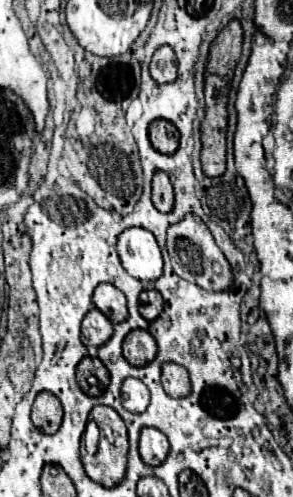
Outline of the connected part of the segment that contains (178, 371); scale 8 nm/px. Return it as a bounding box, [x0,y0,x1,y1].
[161,362,191,398]

